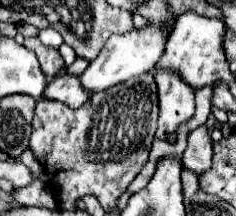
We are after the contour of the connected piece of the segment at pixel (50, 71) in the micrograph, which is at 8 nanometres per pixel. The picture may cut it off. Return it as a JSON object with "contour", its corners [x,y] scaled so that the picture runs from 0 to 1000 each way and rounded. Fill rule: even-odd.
{"contour":[[[110,176],[102,213],[153,250],[169,315],[195,352],[237,352],[271,315],[271,278],[263,278],[254,241],[237,222],[203,222],[203,213],[169,204],[161,176]]]}

